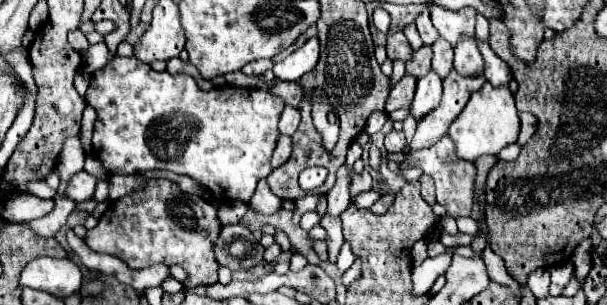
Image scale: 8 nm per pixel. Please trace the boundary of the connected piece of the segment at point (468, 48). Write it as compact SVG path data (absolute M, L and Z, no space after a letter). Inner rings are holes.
M476 36L462 38L462 42L458 42L458 46L454 48L454 68L462 76L482 74L484 60L482 60L482 54L478 50L478 38Z

